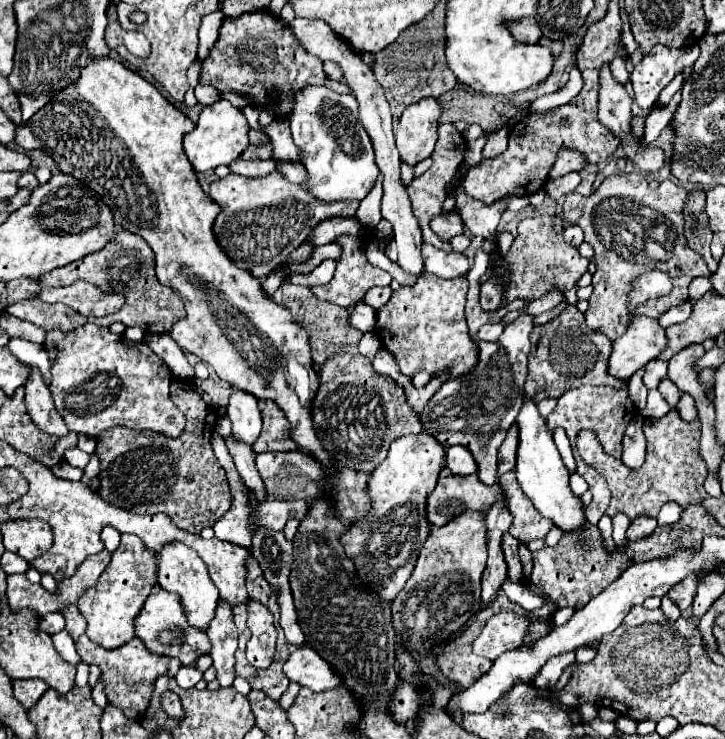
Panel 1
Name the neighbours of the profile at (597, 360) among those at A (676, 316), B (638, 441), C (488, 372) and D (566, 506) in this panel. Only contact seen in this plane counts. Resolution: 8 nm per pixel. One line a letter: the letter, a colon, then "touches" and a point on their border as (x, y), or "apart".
A: apart
B: apart
C: touches (526, 364)
D: touches (530, 400)

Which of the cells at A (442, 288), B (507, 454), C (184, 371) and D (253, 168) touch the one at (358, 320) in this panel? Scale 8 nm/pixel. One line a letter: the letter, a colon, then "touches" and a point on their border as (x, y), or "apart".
A: touches (375, 320)
B: apart
C: apart
D: apart

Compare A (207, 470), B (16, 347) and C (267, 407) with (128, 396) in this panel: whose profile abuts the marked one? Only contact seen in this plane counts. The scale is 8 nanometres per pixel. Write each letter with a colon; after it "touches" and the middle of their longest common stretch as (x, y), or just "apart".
A: touches (150, 430)
B: touches (50, 363)
C: apart

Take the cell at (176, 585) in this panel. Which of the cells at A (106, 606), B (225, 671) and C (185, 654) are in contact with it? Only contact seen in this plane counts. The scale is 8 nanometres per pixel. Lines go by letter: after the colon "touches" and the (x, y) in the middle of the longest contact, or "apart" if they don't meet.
A: touches (157, 570)
B: touches (213, 615)
C: touches (182, 608)

